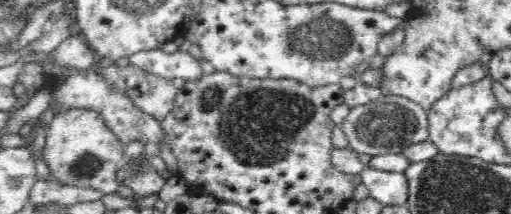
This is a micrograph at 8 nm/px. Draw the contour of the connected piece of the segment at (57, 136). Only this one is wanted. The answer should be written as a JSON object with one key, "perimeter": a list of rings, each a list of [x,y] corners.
{"perimeter":[[[74,109],[55,116],[44,132],[46,147],[43,149],[44,163],[51,175],[63,185],[76,185],[82,189],[96,189],[103,194],[130,194],[116,181],[118,166],[125,161],[124,146],[112,131],[106,128],[104,119],[94,110]]]}

